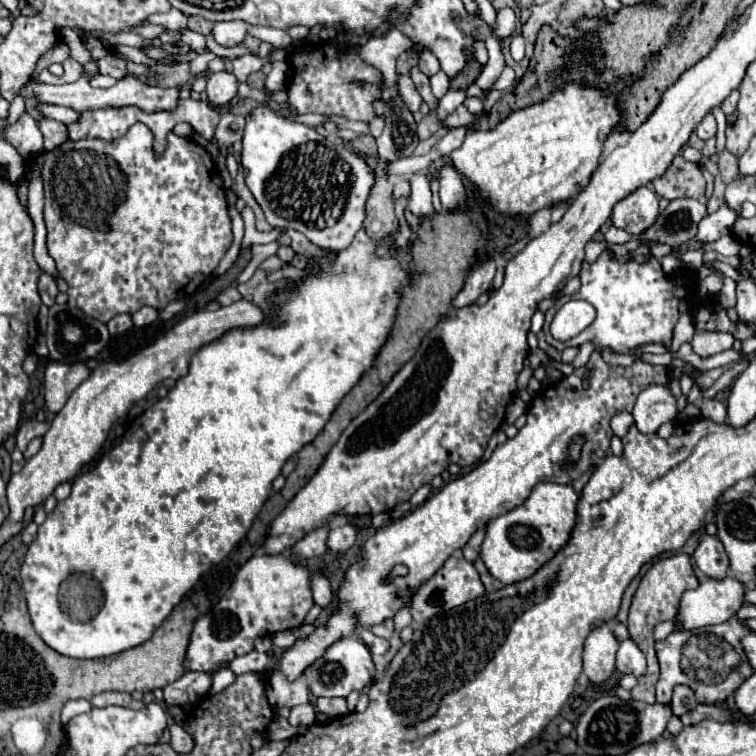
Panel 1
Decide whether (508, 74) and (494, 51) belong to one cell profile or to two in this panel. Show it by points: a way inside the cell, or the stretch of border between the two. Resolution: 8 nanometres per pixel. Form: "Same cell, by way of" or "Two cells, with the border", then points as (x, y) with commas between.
Two cells, with the border (491, 90), (491, 87), (495, 84), (495, 81), (501, 76), (501, 73), (503, 72), (503, 69), (506, 66)

